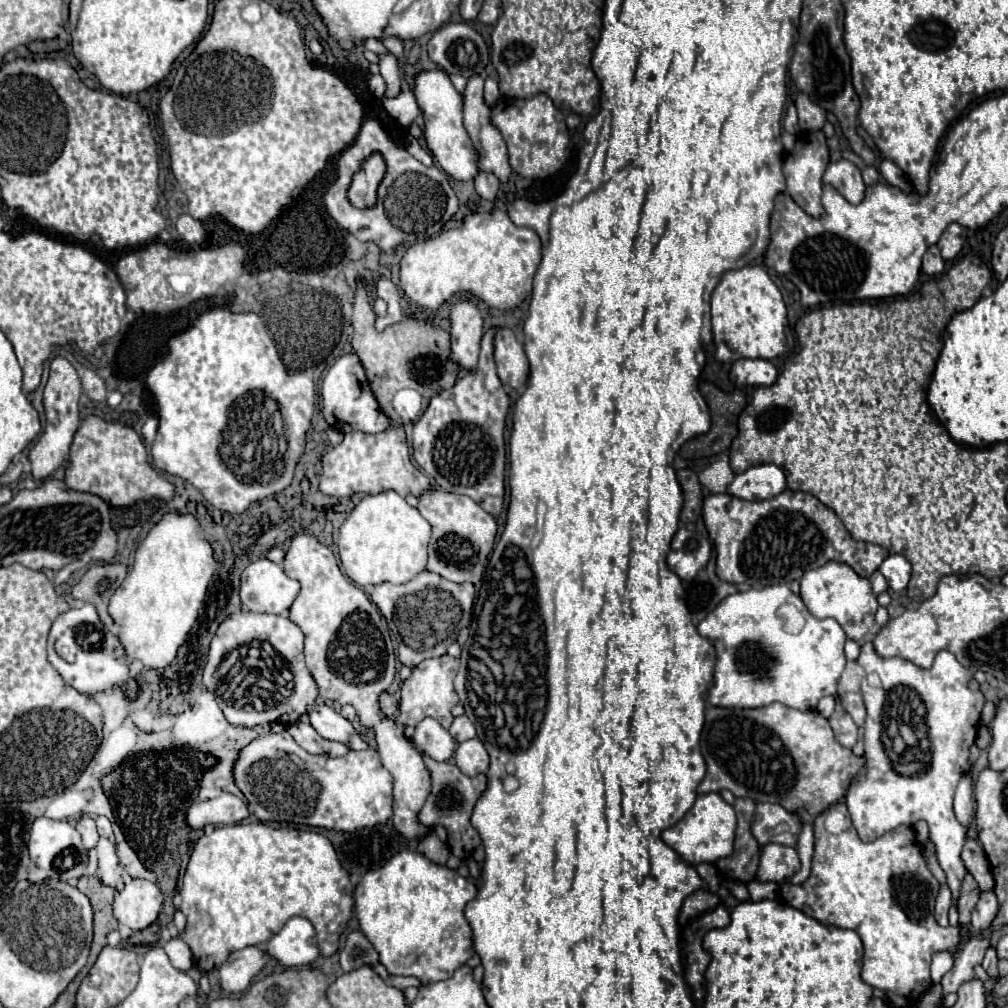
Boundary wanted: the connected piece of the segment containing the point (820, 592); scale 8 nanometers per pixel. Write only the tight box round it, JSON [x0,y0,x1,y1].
[800,562,878,642]

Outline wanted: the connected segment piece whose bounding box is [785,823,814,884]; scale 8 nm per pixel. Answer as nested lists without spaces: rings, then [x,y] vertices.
[[[805,823],[803,825],[796,849],[801,861],[801,869],[792,876],[792,878],[785,880],[785,882],[789,884],[801,884],[810,875],[814,852],[814,832],[812,823]]]

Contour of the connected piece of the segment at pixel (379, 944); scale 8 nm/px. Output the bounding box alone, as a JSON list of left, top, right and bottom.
[354,850,476,986]

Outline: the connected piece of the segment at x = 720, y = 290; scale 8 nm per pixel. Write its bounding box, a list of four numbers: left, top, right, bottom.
[710,266,788,362]

